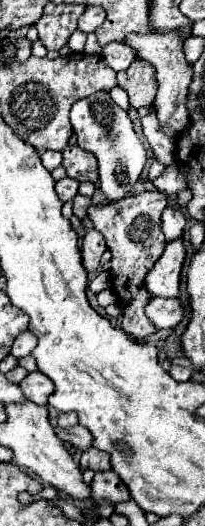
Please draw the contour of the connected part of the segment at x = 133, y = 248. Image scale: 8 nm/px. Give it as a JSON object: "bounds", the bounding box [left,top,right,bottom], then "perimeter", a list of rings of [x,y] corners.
{"bounds":[87,190,167,342],"perimeter":[[[151,190],[103,206],[91,206],[87,212],[93,228],[105,236],[107,248],[111,250],[111,286],[123,310],[121,326],[135,342],[143,342],[147,336],[157,332],[145,316],[145,306],[151,298],[149,290],[145,290],[145,276],[165,250],[165,236],[161,230],[161,212],[165,206],[167,196],[159,190]]]}

